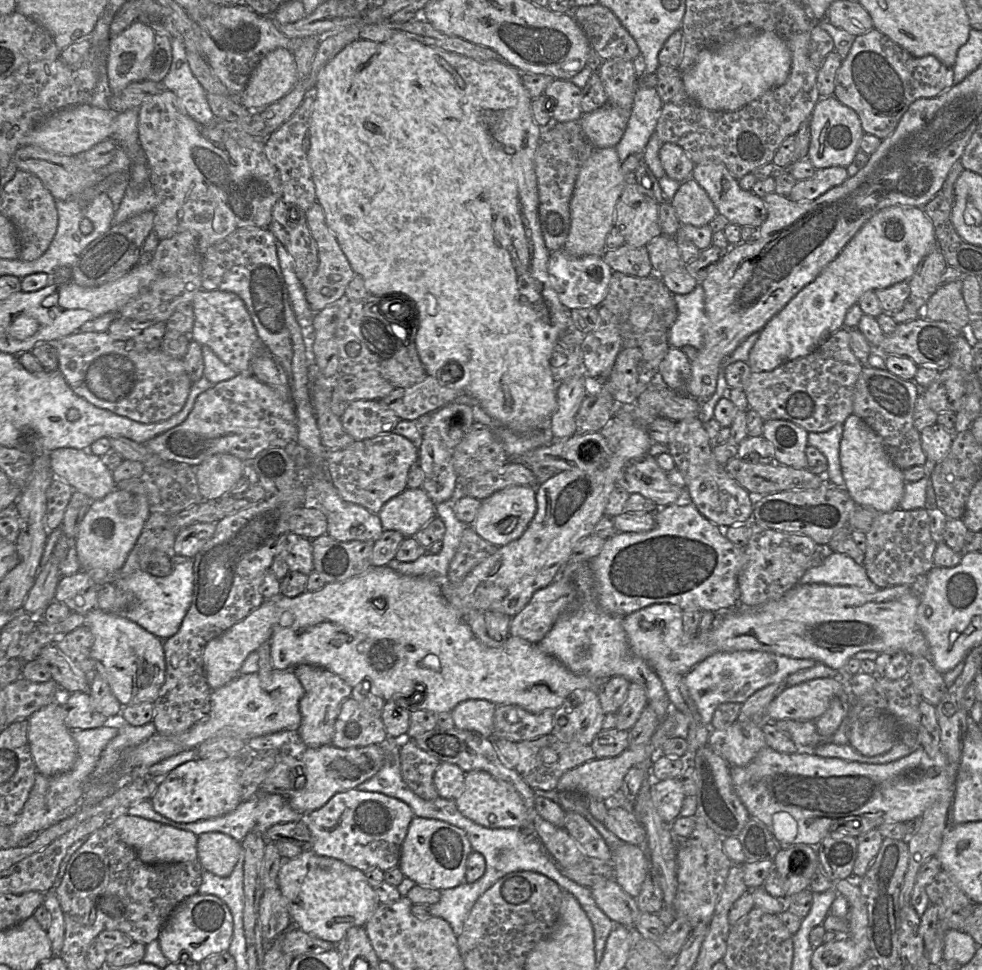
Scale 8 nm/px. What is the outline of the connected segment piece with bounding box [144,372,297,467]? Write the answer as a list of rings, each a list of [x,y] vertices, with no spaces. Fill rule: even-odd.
[[[237,373],[235,377],[230,380],[219,382],[213,385],[211,388],[201,393],[194,404],[192,411],[188,418],[179,426],[159,435],[155,438],[150,439],[144,445],[153,453],[157,454],[160,458],[165,461],[172,461],[177,463],[187,464],[191,467],[197,467],[200,463],[205,461],[207,458],[218,454],[231,454],[241,459],[244,462],[251,462],[259,453],[268,448],[285,448],[290,442],[296,441],[297,439],[297,426],[296,426],[296,414],[294,406],[290,399],[284,399],[278,392],[269,387],[268,385],[257,380],[251,373]]]

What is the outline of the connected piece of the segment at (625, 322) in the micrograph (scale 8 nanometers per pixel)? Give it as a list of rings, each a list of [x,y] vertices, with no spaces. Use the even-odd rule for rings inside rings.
[[[613,272],[602,305],[604,305],[619,321],[622,348],[638,348],[641,346],[641,335],[645,331],[669,331],[678,313],[674,295],[664,285],[661,278],[655,274],[651,274],[647,277],[636,277],[621,272]],[[637,305],[648,307],[654,311],[654,317],[646,329],[637,329],[630,324],[630,312],[633,307]]]

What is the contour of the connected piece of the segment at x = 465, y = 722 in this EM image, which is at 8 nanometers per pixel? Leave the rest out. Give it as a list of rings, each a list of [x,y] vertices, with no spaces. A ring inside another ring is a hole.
[[[481,699],[459,703],[451,716],[457,729],[476,732],[485,738],[493,738],[494,714],[497,705]]]

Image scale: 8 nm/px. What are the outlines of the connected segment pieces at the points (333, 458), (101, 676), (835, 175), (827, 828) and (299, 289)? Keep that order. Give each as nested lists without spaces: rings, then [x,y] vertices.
[[[394,432],[355,440],[344,449],[325,452],[325,462],[330,479],[340,497],[346,502],[360,505],[375,514],[386,502],[407,488],[408,471],[417,461],[417,446]]]
[[[96,662],[96,669],[93,670],[89,694],[92,706],[97,712],[106,717],[121,714],[123,707],[113,694],[113,691],[106,680],[104,667],[100,662]]]
[[[843,167],[816,169],[812,177],[798,181],[787,197],[795,202],[813,201],[848,178],[847,169]]]
[[[765,747],[745,766],[731,766],[734,790],[750,817],[761,820],[780,850],[806,844],[818,848],[823,840],[851,836],[854,838],[877,829],[885,823],[906,823],[921,817],[925,810],[940,799],[948,788],[956,787],[955,769],[944,754],[931,757],[922,747],[886,764],[865,764],[839,758],[823,758],[811,750],[787,754]]]
[[[276,240],[276,252],[280,271],[287,288],[291,307],[298,323],[304,328],[307,336],[312,336],[311,320],[313,312],[305,298],[304,288],[293,269],[293,259],[281,242]]]

